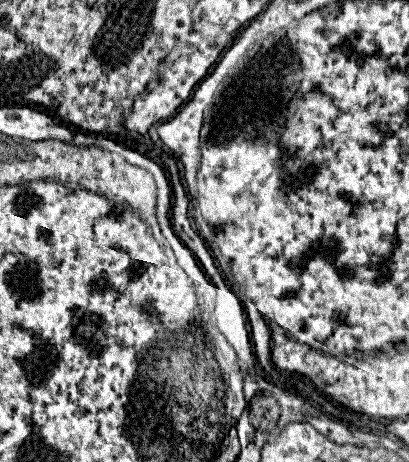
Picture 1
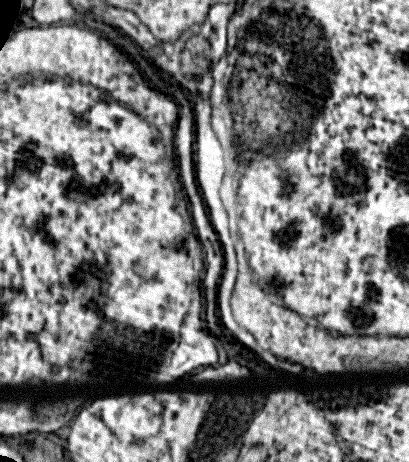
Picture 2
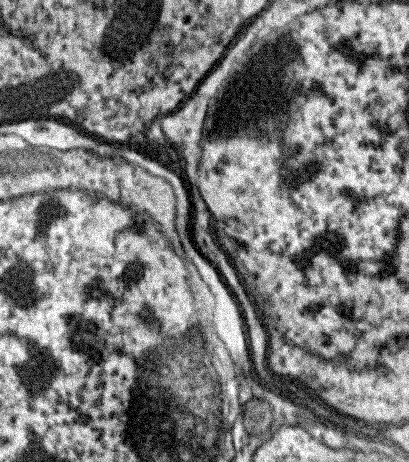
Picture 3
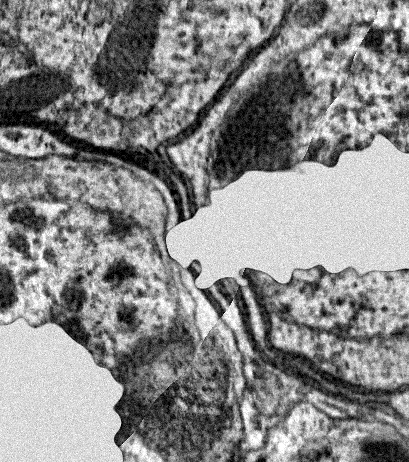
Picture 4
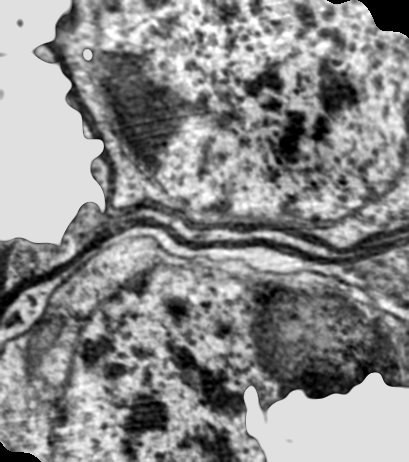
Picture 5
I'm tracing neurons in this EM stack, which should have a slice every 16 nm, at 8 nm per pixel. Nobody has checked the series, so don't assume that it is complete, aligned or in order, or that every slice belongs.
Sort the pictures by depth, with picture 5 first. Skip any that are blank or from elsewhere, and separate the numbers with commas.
5, 4, 2, 1, 3

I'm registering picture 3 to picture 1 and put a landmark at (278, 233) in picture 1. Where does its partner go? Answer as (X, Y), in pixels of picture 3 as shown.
(282, 230)

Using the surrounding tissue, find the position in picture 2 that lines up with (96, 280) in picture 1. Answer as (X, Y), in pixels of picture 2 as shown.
(333, 230)

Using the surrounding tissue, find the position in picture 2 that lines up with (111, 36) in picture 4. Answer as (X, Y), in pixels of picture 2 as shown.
(244, 429)

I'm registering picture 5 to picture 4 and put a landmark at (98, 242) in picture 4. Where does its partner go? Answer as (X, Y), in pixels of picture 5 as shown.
(143, 310)

